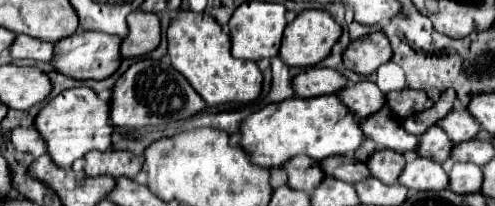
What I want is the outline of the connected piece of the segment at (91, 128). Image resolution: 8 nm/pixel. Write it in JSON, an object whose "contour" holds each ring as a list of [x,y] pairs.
{"contour":[[[77,87],[53,97],[37,115],[35,127],[43,135],[51,159],[55,159],[59,167],[69,169],[73,161],[83,157],[87,151],[107,151],[111,147],[113,125],[109,121],[109,113],[111,101],[103,101],[91,87]]]}

